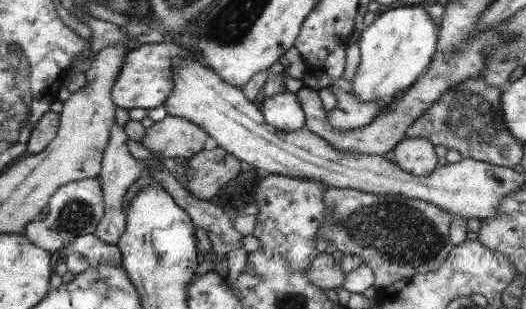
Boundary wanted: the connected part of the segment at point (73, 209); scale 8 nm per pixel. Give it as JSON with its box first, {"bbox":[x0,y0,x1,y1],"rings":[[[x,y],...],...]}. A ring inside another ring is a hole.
{"bbox":[25,177,104,253],"rings":[[[100,177],[74,181],[60,187],[47,204],[50,208],[48,215],[40,216],[28,223],[25,235],[36,247],[54,253],[62,250],[64,243],[81,235],[94,234],[96,226],[104,218],[104,201]]]}

